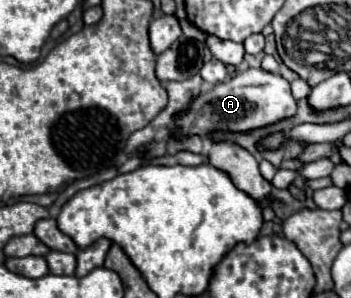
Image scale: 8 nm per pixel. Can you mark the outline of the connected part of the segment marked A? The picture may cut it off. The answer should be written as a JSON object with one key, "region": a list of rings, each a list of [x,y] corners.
{"region":[[[247,68],[233,76],[227,82],[215,84],[211,90],[197,94],[193,102],[181,114],[173,116],[175,130],[171,134],[173,140],[189,138],[189,136],[209,136],[217,130],[221,132],[249,132],[255,128],[267,128],[275,122],[287,120],[295,116],[297,102],[291,96],[289,82],[279,74],[269,74],[263,68]]]}

